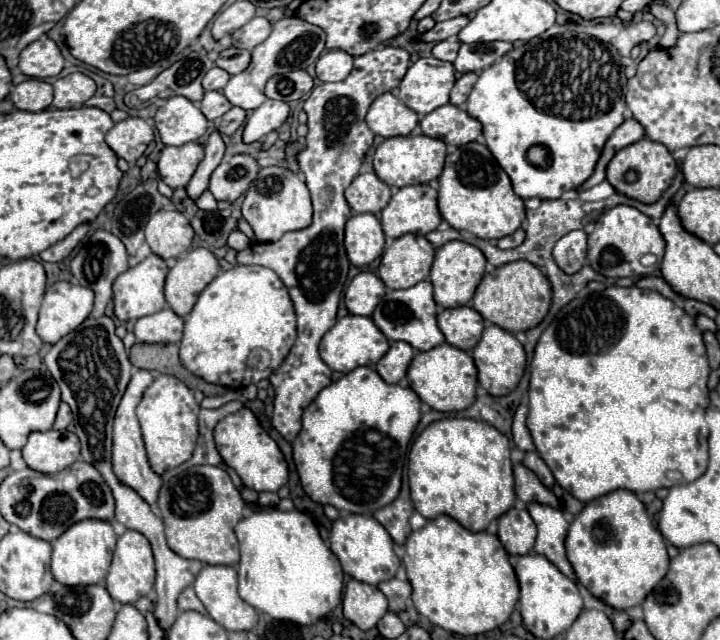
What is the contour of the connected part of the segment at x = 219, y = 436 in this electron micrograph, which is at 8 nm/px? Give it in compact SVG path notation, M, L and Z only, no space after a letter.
M242 407L236 413L226 415L214 429L214 439L216 439L216 447L222 455L222 459L236 469L236 473L240 475L240 479L244 481L246 487L254 489L254 491L278 491L282 485L286 485L288 481L288 465L286 459L280 451L280 447L276 445L276 441L262 429L260 421L256 419L256 415Z

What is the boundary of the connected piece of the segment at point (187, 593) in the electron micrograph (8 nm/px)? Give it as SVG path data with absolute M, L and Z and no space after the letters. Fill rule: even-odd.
M186 587L186 589L180 593L180 597L178 597L178 607L180 607L180 611L194 609L194 611L198 611L198 613L206 613L202 601L196 597L196 593L194 593L192 587Z

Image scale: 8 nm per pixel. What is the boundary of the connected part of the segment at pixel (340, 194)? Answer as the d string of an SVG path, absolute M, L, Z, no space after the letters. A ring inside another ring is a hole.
M398 47L374 49L354 57L354 69L344 81L322 83L312 89L304 101L308 115L308 135L302 155L298 155L300 171L306 175L310 189L314 219L306 229L290 231L274 243L252 243L248 249L238 251L236 261L240 265L264 265L272 269L288 287L296 317L298 337L290 355L282 367L270 375L270 383L276 391L272 425L292 441L302 429L302 413L316 399L316 395L332 383L330 367L320 359L318 345L324 333L336 323L336 311L344 283L348 277L348 255L344 251L344 225L350 219L350 205L344 199L344 189L358 175L366 151L374 141L374 133L368 129L364 117L370 103L400 85L408 71L410 55Z

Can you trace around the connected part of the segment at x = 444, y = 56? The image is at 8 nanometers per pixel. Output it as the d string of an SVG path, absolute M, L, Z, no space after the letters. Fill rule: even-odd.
M440 41L440 43L436 43L432 47L432 57L452 63L456 59L458 47L460 47L460 41Z

